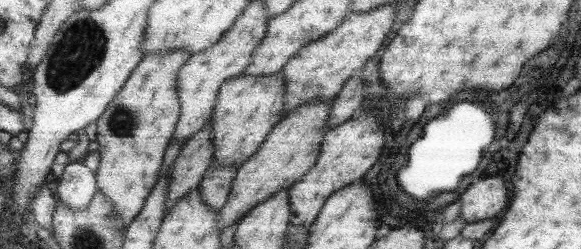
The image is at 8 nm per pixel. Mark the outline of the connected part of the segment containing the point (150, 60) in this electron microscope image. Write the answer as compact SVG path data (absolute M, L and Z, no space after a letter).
M188 50L147 55L132 71L131 79L113 97L97 120L97 143L101 163L97 168L98 191L116 206L125 227L140 215L160 179L164 155L172 143L182 111L180 69L191 59Z

